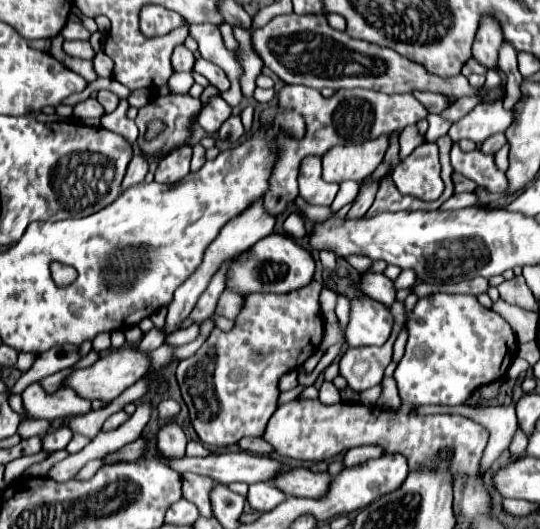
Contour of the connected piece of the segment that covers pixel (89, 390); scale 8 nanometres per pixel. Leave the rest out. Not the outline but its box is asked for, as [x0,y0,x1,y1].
[63,346,151,402]

